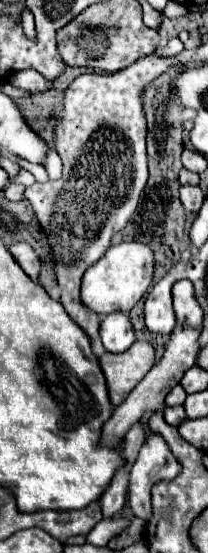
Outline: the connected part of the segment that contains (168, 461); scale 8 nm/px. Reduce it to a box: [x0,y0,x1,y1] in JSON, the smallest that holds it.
[128,434,180,520]

